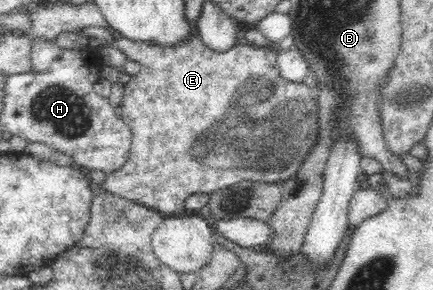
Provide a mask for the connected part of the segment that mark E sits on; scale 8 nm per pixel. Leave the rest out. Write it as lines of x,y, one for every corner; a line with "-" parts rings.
189,36
182,42
165,47
143,41
136,42
127,38
118,38
113,41
113,46
125,53
127,59
140,63
140,71
137,75
132,75
131,81
125,84
125,92
120,103
122,108
120,117
130,127
132,133
132,147
125,165
117,171
108,173
103,183
94,185
95,195
106,191
106,193
111,195
157,210
165,216
175,215
175,213
185,210
185,199
195,195
195,193
211,194
214,191
231,187
241,180
253,180
262,184
270,184
283,182
293,177
299,171
301,164
306,159
306,155
311,151
317,139
317,127
321,123
318,116
320,113
317,113
317,101
315,101
313,93
309,93
311,91
309,87
287,82
287,80
281,78
280,70
275,65
277,48
273,46
257,47
240,42
230,47
227,51
217,52
205,46
199,36

